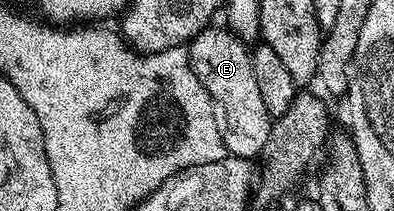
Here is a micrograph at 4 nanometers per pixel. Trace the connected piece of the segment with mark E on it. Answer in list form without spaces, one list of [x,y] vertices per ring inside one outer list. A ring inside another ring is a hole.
[[[208,25],[200,35],[191,40],[191,68],[193,73],[197,73],[201,85],[211,95],[216,108],[221,112],[227,154],[235,155],[238,159],[254,160],[262,156],[265,141],[269,141],[273,116],[269,109],[265,109],[265,101],[257,86],[257,77],[253,77],[248,44],[239,39],[234,32],[222,26],[215,26]]]

